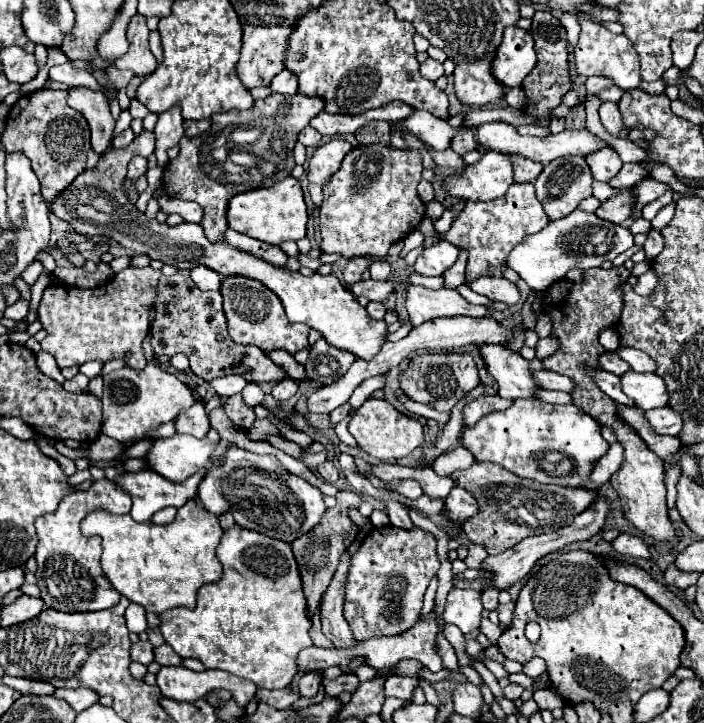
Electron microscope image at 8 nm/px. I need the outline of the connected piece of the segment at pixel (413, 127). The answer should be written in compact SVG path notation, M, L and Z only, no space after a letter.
M416 110L412 116L404 120L406 128L418 136L422 142L430 144L434 150L446 150L450 146L450 140L456 132L448 122L432 116L430 112L420 112Z

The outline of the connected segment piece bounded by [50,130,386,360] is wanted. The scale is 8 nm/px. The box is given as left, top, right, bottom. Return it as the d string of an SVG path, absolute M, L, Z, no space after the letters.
M142 130L126 148L112 148L104 152L92 170L84 170L82 174L78 174L66 188L66 192L58 194L58 198L50 202L50 212L68 222L82 236L100 236L106 240L112 238L122 248L134 254L146 254L180 270L190 270L196 264L202 264L222 276L246 276L258 280L280 298L290 322L304 322L310 328L318 330L328 344L350 350L358 358L372 360L372 356L380 350L380 344L384 344L386 340L386 322L372 320L366 308L356 302L356 296L352 292L342 288L342 282L334 274L322 276L314 272L312 276L302 276L300 272L292 272L286 266L274 266L266 260L258 260L256 256L234 248L224 240L210 242L200 224L180 222L176 226L168 226L166 222L158 222L156 218L146 218L146 214L140 212L124 192L124 180L126 166L132 156L148 156L152 152L154 132L148 130Z

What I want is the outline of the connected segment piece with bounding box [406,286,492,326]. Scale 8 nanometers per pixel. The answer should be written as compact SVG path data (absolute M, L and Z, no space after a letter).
M410 288L406 298L406 308L410 314L412 326L420 326L426 320L440 316L492 316L488 306L474 306L466 302L456 290L428 290L428 288Z

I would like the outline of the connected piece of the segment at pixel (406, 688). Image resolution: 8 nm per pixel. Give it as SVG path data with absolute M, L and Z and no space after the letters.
M402 674L390 676L384 686L386 696L394 696L404 702L410 702L414 698L416 688L418 688L418 678L416 676L402 676Z

